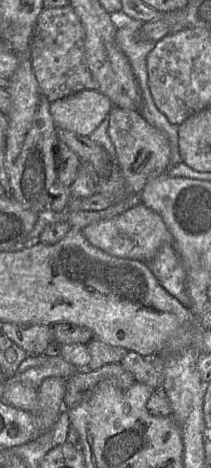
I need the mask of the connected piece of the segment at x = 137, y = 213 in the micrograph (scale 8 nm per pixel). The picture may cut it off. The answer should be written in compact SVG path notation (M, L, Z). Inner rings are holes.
M139 203L107 220L97 221L83 229L86 239L104 252L121 258L149 262L163 244L173 245L173 238L162 217Z

